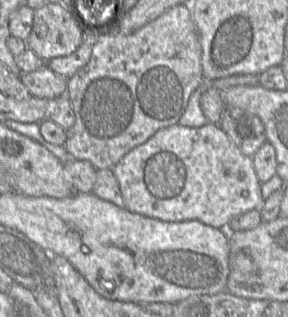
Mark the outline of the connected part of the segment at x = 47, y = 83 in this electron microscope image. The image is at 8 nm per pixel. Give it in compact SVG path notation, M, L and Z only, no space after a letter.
M47 64L36 71L22 73L19 78L31 96L54 100L67 94L68 78L55 73Z

